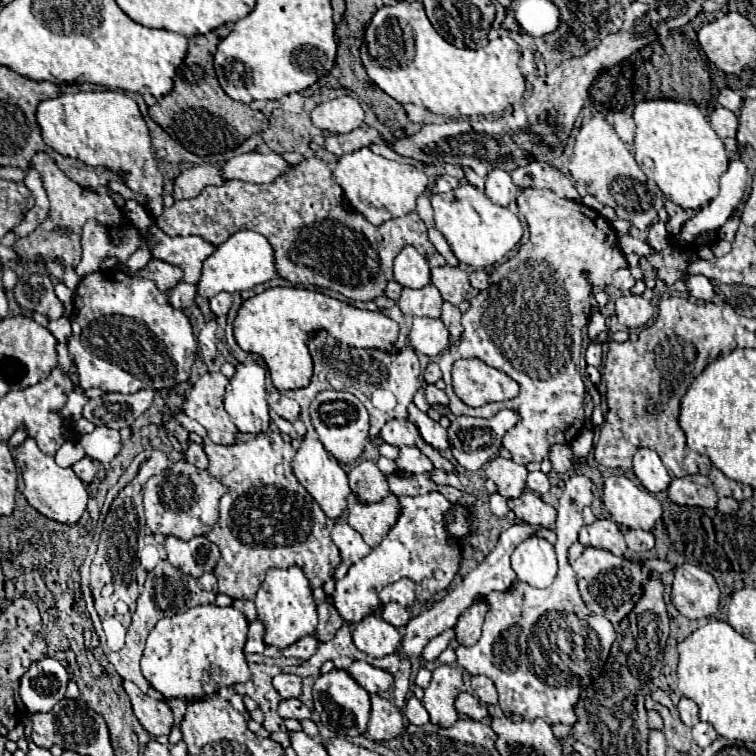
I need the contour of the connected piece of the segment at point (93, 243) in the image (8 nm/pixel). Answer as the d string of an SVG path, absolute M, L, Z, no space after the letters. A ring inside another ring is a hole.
M90 220L82 228L82 260L74 270L80 278L84 278L100 270L100 264L106 258L126 262L130 254L138 250L138 246L144 246L144 242L146 238L130 224L118 226L118 230L106 230L106 226L100 222Z

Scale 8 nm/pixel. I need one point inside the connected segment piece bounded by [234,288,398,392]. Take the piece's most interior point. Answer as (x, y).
(274, 324)

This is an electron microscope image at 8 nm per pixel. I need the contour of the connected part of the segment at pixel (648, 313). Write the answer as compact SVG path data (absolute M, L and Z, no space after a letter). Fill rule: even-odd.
M620 296L616 300L616 316L620 324L630 330L636 330L642 328L654 316L654 306L642 296Z

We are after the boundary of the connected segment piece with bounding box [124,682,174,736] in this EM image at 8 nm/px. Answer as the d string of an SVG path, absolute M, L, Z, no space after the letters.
M124 682L124 688L132 700L132 708L136 718L140 720L140 724L146 730L154 730L152 734L168 734L168 732L156 732L156 730L172 730L174 726L174 716L172 710L168 708L166 702L162 700L154 700L150 696L146 696L136 684L132 682Z

